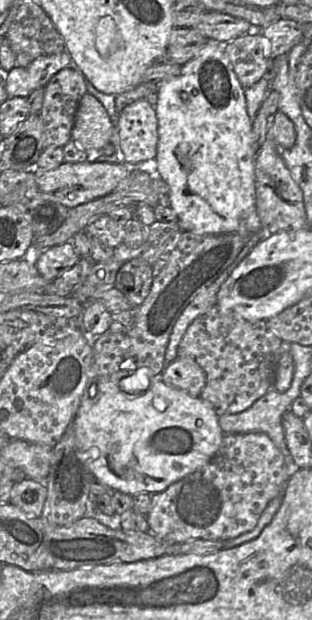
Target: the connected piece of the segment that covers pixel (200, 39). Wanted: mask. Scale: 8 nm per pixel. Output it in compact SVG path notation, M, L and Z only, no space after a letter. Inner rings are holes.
M174 28L162 61L182 66L195 58L208 41L195 28Z

